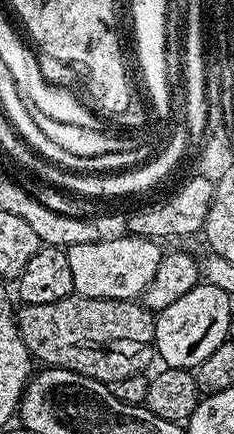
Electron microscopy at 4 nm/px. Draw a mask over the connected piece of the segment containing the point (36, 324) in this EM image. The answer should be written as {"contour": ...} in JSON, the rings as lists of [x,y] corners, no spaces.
{"contour":[[[72,295],[57,303],[23,305],[18,310],[19,334],[36,362],[53,369],[68,369],[108,383],[144,372],[155,352],[156,314],[138,300],[110,301]]]}

